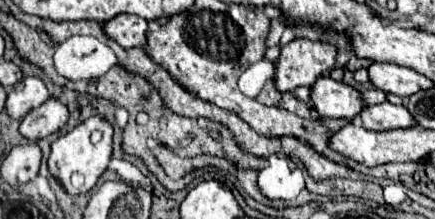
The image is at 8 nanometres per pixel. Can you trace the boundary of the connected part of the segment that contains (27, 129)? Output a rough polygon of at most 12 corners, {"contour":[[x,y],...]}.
{"contour":[[51,97],[23,117],[19,131],[29,141],[65,127],[67,107]]}

